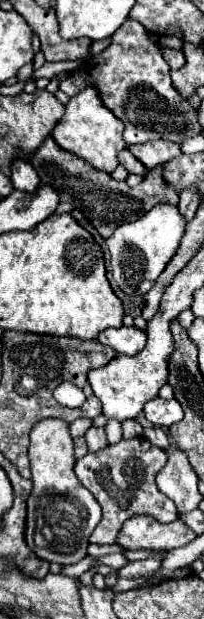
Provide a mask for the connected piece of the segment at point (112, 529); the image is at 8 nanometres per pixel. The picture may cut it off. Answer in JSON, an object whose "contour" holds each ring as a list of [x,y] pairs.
{"contour":[[[145,437],[123,439],[115,445],[107,445],[97,453],[87,453],[85,457],[77,459],[75,475],[87,487],[93,497],[103,507],[103,517],[95,531],[89,537],[89,543],[99,545],[113,545],[123,523],[135,515],[151,515],[159,523],[171,523],[179,517],[175,503],[163,495],[157,485],[155,477],[165,467],[167,453],[155,445],[151,445]]]}

